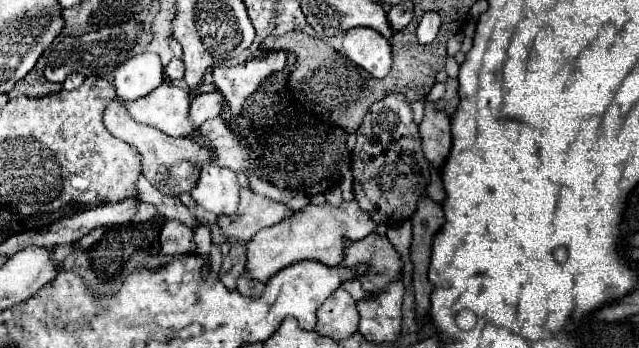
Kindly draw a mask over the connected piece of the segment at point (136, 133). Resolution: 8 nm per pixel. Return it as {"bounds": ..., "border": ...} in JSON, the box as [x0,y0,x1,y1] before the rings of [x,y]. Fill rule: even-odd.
{"bounds":[103,97,209,197],"border":[[[115,97],[113,101],[109,101],[105,113],[103,113],[103,123],[107,127],[107,131],[119,139],[123,139],[125,143],[137,147],[139,155],[141,155],[141,169],[145,173],[145,177],[165,195],[171,195],[171,197],[177,197],[181,195],[183,191],[191,191],[193,189],[193,179],[185,179],[185,183],[169,183],[169,167],[177,161],[187,161],[187,163],[193,163],[195,167],[201,167],[207,159],[209,159],[209,151],[203,149],[201,145],[197,145],[193,139],[177,139],[177,137],[169,137],[165,135],[163,131],[155,129],[155,127],[149,127],[149,125],[143,125],[143,123],[137,123],[135,119],[129,117],[129,113],[125,111],[125,105]]]}

